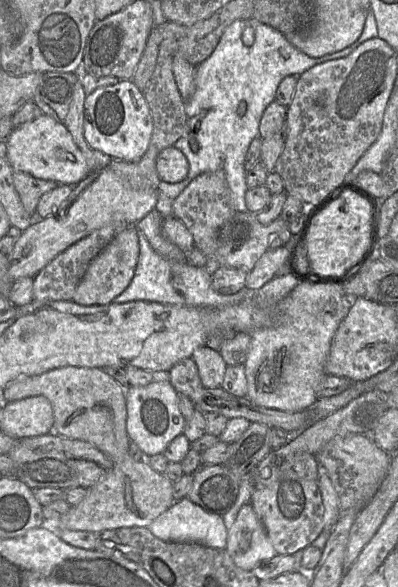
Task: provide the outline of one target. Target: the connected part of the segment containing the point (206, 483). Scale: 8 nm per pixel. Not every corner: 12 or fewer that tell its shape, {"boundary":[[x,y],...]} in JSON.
{"boundary":[[202,465],[186,498],[226,514],[240,479],[224,465]]}

